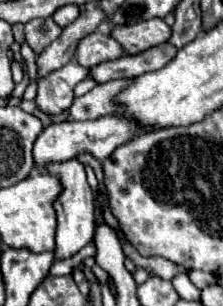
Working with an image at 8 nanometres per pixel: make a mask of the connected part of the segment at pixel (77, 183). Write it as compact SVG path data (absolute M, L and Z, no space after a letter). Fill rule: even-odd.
M77 158L65 160L65 162L49 162L45 166L49 174L53 174L61 182L61 194L55 198L53 208L57 212L57 248L55 248L55 258L69 258L71 254L79 252L85 244L93 240L95 232L95 204L93 204L93 190L87 182L85 168Z

